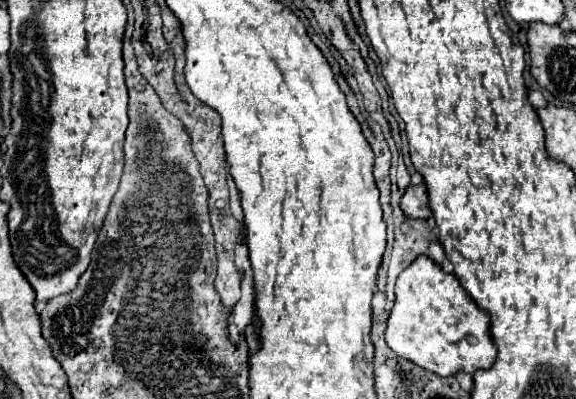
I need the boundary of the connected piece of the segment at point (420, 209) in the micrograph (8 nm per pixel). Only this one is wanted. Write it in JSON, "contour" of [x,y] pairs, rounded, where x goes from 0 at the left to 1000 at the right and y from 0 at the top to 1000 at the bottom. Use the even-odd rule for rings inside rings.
{"contour":[[[708,464],[705,484],[694,499],[694,519],[705,534],[705,544],[715,549],[743,549],[750,539],[747,514],[743,514],[743,479],[740,464]]]}

